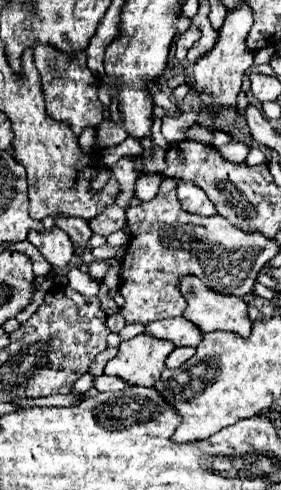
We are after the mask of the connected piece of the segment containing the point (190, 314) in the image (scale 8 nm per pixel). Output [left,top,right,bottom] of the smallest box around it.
[180,276,250,336]

